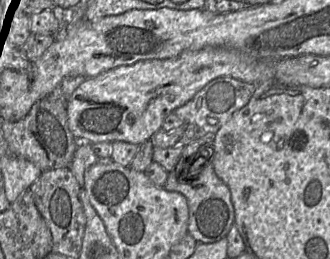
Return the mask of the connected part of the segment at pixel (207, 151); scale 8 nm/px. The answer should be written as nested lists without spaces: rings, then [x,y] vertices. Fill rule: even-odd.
[[[206,135],[189,143],[183,148],[180,165],[168,174],[163,186],[168,191],[176,191],[186,197],[189,208],[188,234],[203,243],[216,242],[225,237],[234,223],[230,189],[214,171],[213,154],[212,137]]]

